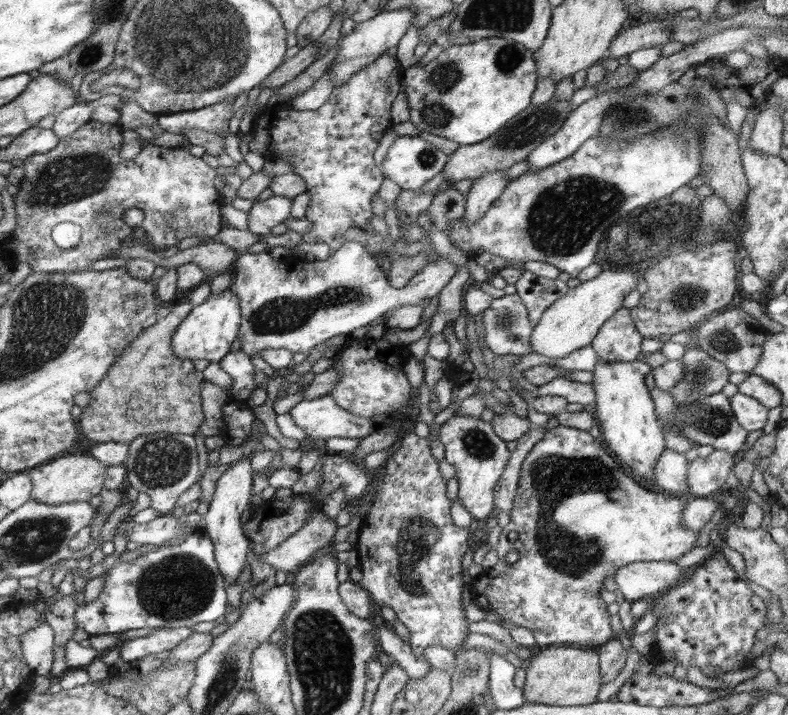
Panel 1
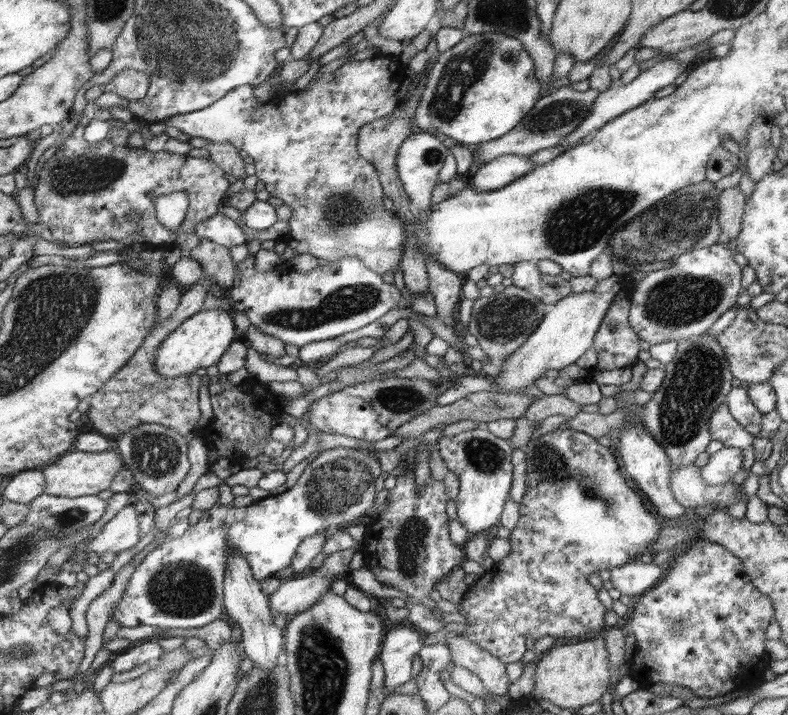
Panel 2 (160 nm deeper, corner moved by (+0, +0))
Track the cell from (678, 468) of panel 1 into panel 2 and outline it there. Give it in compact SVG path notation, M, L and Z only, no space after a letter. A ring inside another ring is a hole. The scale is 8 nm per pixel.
M695 465L674 468L670 477L670 488L677 501L692 511L697 506L714 506L714 510L725 510L739 499L737 490L742 489L732 481L711 485L701 477L701 468Z

